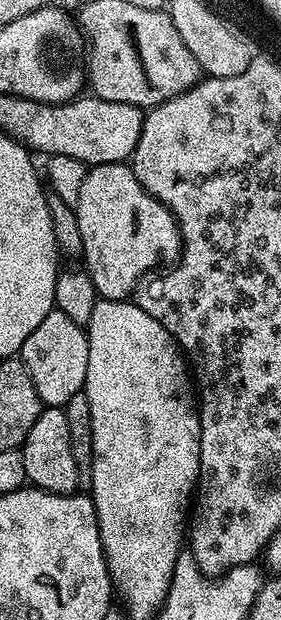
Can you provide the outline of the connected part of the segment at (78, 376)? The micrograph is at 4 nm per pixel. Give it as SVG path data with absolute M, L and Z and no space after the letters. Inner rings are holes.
M57 310L48 314L32 334L28 334L28 342L24 342L20 353L22 364L32 378L32 386L36 386L36 394L43 405L51 408L62 408L72 398L72 394L83 391L88 374L88 338L86 329L81 324L72 322L68 314Z

